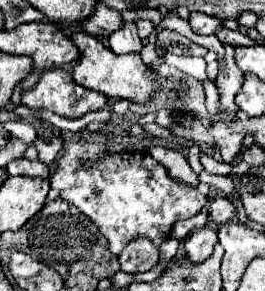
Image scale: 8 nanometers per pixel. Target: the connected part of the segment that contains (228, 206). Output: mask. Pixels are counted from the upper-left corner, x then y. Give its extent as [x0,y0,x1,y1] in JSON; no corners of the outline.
[208,198,236,224]

